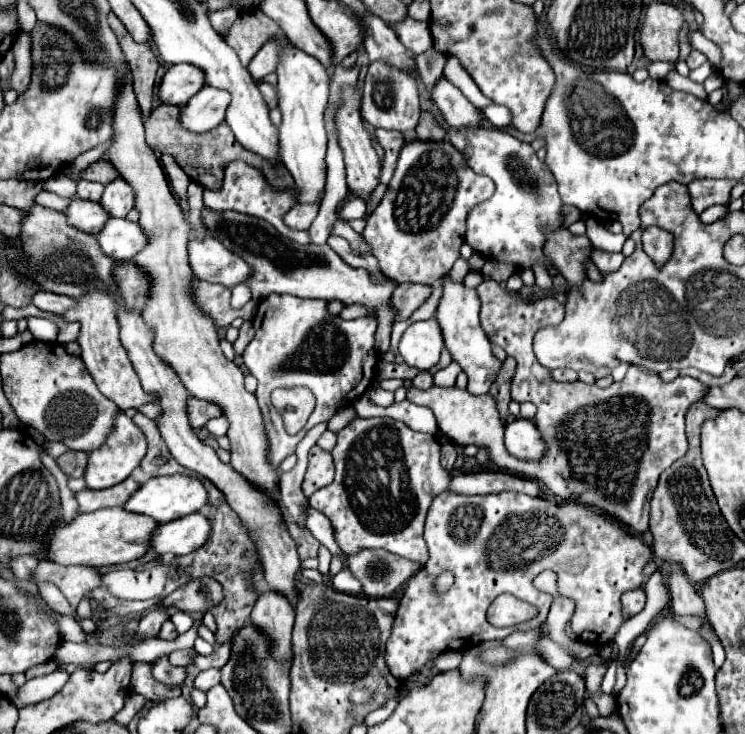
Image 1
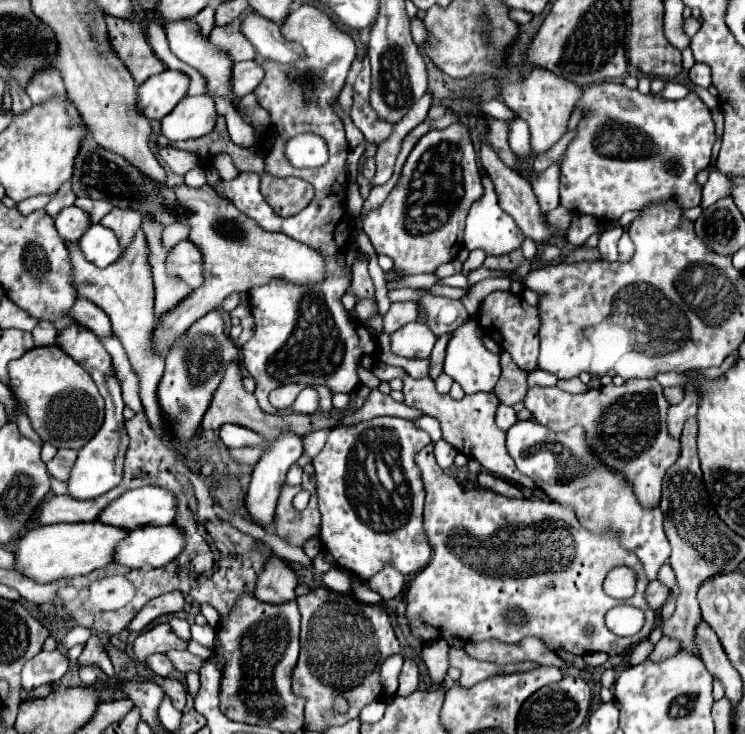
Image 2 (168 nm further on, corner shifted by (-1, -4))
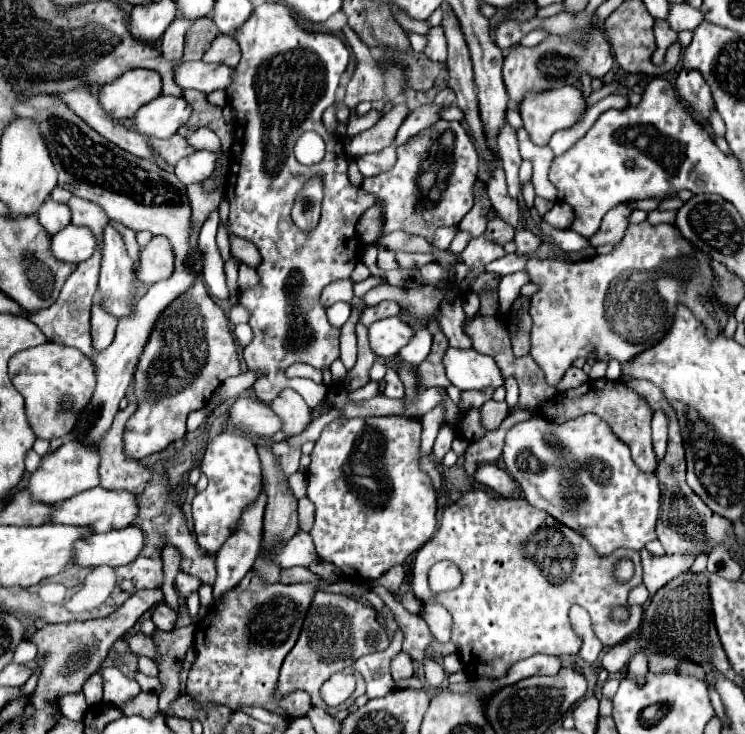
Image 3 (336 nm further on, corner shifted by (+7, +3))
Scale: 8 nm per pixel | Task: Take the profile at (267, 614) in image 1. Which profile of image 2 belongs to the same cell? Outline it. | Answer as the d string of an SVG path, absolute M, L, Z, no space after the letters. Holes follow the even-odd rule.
M272 557L270 563L266 565L266 571L262 571L260 581L256 585L256 599L270 603L270 605L282 605L288 601L296 599L296 589L298 585L298 575L292 571L282 559Z

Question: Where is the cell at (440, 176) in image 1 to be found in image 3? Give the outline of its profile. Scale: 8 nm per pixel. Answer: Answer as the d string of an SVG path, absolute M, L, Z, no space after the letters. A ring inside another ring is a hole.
M438 120L424 132L398 146L398 162L388 172L364 178L362 188L384 202L382 234L404 230L432 240L436 228L454 226L474 204L474 182L478 172L478 150L462 122Z

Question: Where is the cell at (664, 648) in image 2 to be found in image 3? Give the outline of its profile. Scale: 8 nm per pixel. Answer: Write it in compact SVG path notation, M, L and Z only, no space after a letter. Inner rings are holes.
M634 656L626 668L628 676L632 676L640 686L646 680L646 672L648 672L648 658L646 656Z

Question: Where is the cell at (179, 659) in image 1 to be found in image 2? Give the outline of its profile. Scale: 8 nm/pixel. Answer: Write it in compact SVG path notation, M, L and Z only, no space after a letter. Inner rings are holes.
M152 655L152 659L148 659L146 665L160 677L168 677L174 671L174 665L166 655Z

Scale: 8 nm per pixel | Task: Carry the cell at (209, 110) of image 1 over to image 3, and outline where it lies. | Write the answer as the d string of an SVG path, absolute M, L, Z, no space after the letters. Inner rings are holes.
M160 94L134 114L132 128L150 138L170 138L182 124L186 124L190 112L192 108L188 108L184 98Z

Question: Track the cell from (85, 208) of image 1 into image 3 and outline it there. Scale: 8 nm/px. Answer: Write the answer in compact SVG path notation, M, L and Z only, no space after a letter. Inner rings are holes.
M46 200L36 216L38 216L38 222L44 226L44 230L50 236L58 234L62 228L66 228L70 224L68 204L58 204L54 200Z

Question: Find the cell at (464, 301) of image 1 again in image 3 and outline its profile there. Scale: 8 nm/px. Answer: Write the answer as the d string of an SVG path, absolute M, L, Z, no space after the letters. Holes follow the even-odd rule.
M448 348L444 354L444 366L450 382L460 390L480 390L486 386L500 388L504 384L500 368L492 356L480 354L474 348Z

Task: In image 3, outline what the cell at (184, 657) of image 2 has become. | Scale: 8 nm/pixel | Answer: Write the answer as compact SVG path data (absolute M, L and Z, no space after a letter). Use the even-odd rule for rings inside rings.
M140 630L136 634L132 634L130 638L124 638L124 642L128 644L128 648L136 654L136 656L148 656L148 658L156 658L156 646L152 642L150 636L142 634Z

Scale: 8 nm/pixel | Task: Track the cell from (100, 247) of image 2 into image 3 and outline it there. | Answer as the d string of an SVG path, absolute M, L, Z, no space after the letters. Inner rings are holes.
M72 224L62 232L58 232L56 236L52 236L50 244L50 252L56 260L74 262L74 264L88 260L94 248L96 240L92 240L92 232L88 232L88 228L76 228Z

